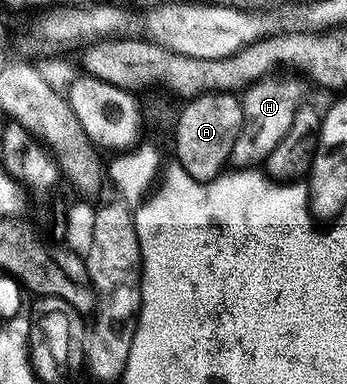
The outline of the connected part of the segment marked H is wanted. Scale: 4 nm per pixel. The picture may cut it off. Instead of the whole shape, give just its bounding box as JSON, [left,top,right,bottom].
[230,74,310,169]

